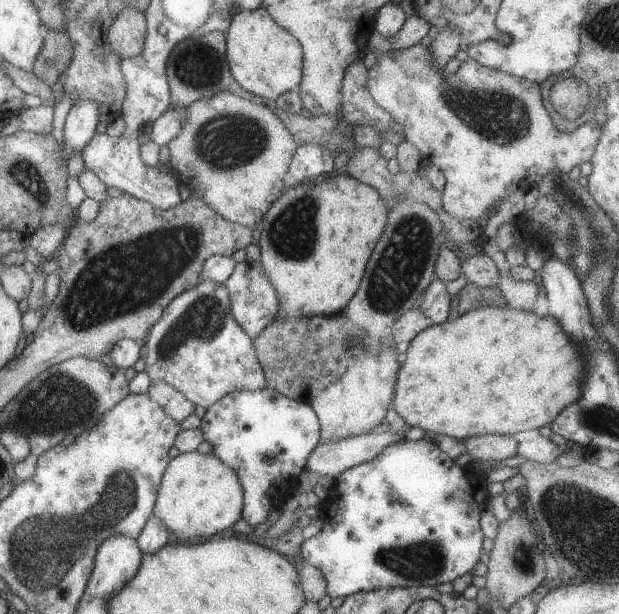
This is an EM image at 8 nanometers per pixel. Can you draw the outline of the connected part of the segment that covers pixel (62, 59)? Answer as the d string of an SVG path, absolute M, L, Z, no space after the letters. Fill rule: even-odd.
M46 30L43 46L31 72L47 86L53 86L72 59L72 44L65 32Z

